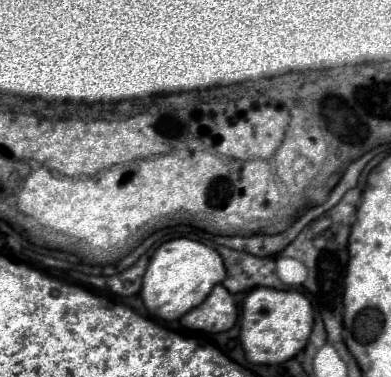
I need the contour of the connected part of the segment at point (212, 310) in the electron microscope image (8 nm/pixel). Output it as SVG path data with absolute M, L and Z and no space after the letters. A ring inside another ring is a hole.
M215 285L209 297L187 315L181 317L181 325L191 331L221 333L229 331L237 321L237 309L233 295L223 287Z

